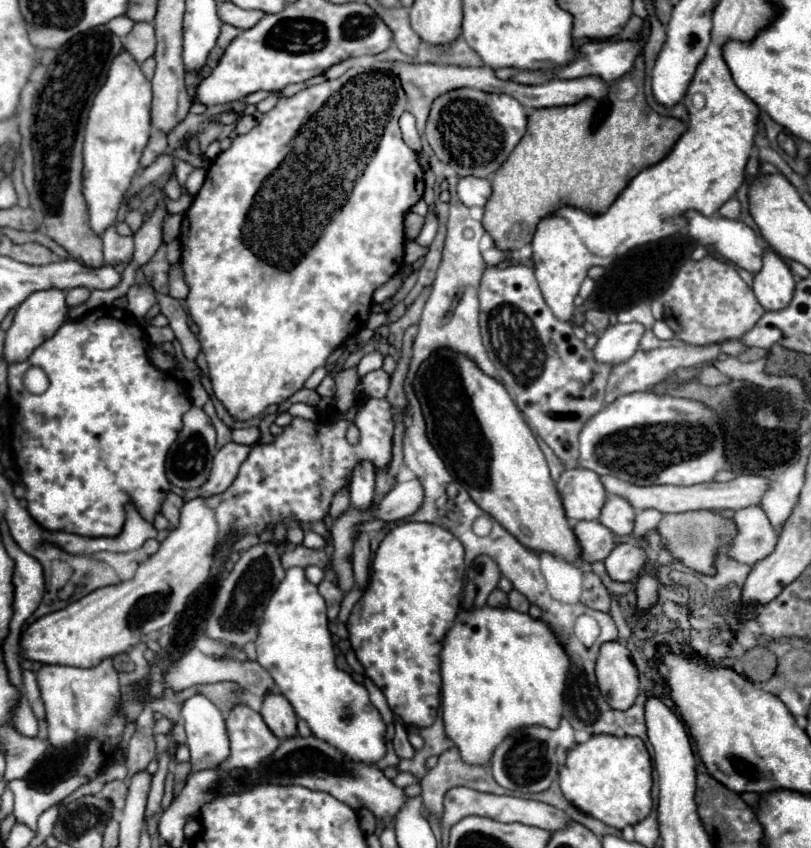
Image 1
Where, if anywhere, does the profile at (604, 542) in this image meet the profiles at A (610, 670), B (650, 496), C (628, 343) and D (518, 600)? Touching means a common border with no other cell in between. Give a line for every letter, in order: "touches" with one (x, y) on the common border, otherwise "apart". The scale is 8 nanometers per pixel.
A: apart
B: apart
C: apart
D: apart

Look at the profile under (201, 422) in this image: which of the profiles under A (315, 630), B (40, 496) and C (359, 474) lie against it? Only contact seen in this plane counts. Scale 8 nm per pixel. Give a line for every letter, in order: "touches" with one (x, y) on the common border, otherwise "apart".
A: apart
B: touches (170, 447)
C: apart

